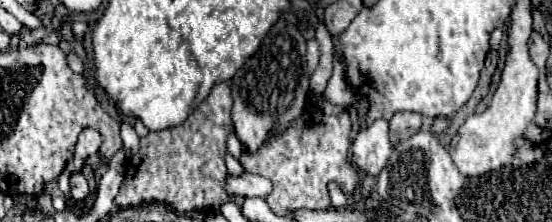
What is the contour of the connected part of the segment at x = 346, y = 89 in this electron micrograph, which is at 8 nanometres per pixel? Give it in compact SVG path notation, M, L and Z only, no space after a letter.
M335 57L335 69L333 69L333 75L327 83L327 89L323 91L325 99L333 105L339 105L339 107L349 107L355 99L351 87L347 85L345 81L345 73L343 73L343 67L341 67L341 61Z

